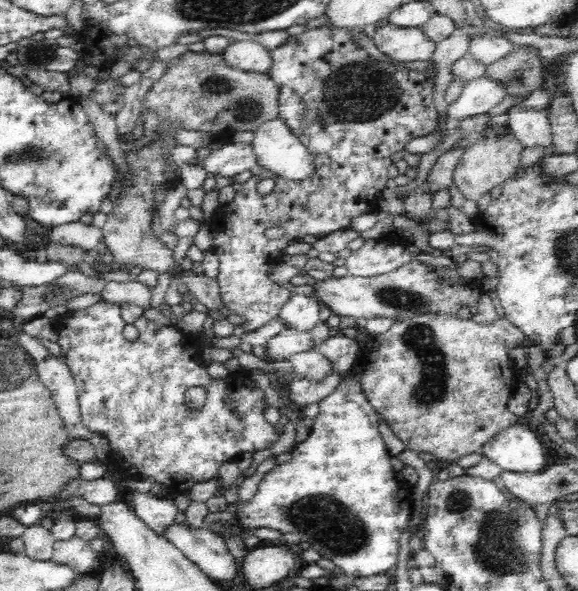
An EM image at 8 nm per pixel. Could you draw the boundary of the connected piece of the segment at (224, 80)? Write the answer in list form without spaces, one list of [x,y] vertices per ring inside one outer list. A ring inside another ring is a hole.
[[[188,51],[176,58],[172,67],[146,92],[142,111],[155,110],[158,120],[183,122],[184,129],[220,134],[220,132],[255,131],[263,122],[279,116],[280,87],[267,73],[247,72],[226,65],[223,54]]]

